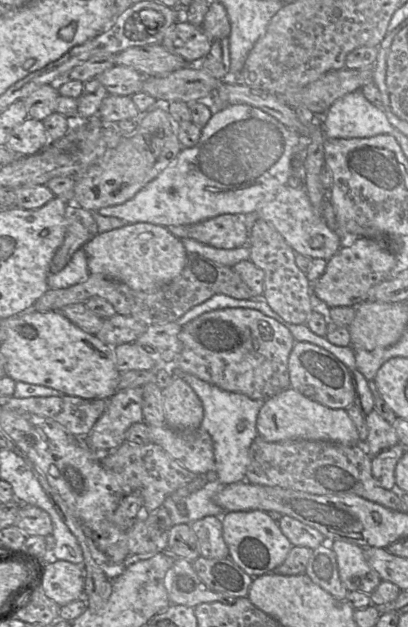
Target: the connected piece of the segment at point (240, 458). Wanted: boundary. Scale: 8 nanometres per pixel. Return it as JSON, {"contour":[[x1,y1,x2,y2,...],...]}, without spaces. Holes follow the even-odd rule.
{"contour":[[171,368,172,375,183,379,196,393,203,404,204,416,201,429,212,438,214,446,215,470,220,484,229,485,246,481,246,472,249,466,249,448,258,436,256,427,257,416,265,400,253,400,241,393,224,391,215,385,198,377],[241,420,246,423,242,432,237,431,237,424]]}

